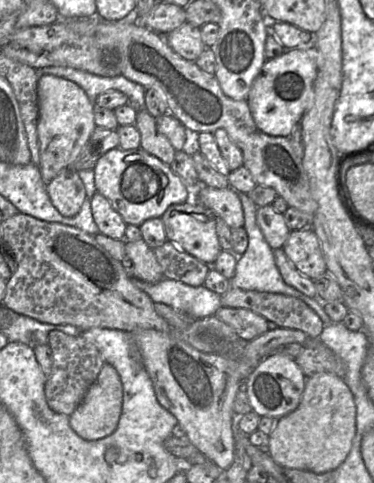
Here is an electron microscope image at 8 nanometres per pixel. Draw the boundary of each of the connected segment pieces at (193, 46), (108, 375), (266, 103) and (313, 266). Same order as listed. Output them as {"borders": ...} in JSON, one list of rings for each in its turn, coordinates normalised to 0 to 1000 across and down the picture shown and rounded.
{"borders":[[[[495,46],[441,72],[441,83],[484,118],[521,126],[553,99],[535,66],[537,56]]],[[[281,754],[235,805],[219,832],[184,861],[190,886],[227,911],[267,911],[297,901],[313,886],[326,855],[329,799],[313,766]]],[[[783,99],[730,122],[714,122],[663,195],[663,215],[687,263],[722,282],[775,284],[834,217],[840,170],[853,143],[853,108],[837,99]]],[[[832,470],[781,476],[754,516],[807,569],[848,580],[874,563],[856,499]]]]}

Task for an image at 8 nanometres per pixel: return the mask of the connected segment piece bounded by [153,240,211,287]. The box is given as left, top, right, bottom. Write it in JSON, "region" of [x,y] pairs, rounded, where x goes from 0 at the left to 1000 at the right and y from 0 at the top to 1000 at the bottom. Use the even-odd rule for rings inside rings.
{"region":[[[457,499],[409,516],[439,576],[529,594],[543,592],[564,551],[484,518]]]}

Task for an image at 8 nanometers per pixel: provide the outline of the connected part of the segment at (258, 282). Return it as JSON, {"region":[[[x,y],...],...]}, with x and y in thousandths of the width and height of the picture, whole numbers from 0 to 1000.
{"region":[[[636,400],[647,420],[652,439],[652,472],[663,487],[663,509],[655,524],[636,530],[628,567],[615,578],[618,596],[636,596],[647,600],[676,600],[693,605],[722,605],[741,609],[759,609],[797,617],[816,625],[842,648],[858,658],[866,673],[885,673],[893,667],[866,644],[872,625],[850,625],[842,617],[829,617],[789,596],[765,588],[751,571],[751,565],[738,549],[735,520],[711,501],[695,470],[687,462],[684,441],[690,427],[674,416],[660,400]]]}

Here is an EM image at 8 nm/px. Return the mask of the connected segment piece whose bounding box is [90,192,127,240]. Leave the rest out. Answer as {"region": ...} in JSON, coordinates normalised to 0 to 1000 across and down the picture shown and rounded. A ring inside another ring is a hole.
{"region":[[[257,398],[243,410],[249,455],[265,480],[302,495],[334,495],[337,462],[324,445],[299,429],[294,416]]]}

